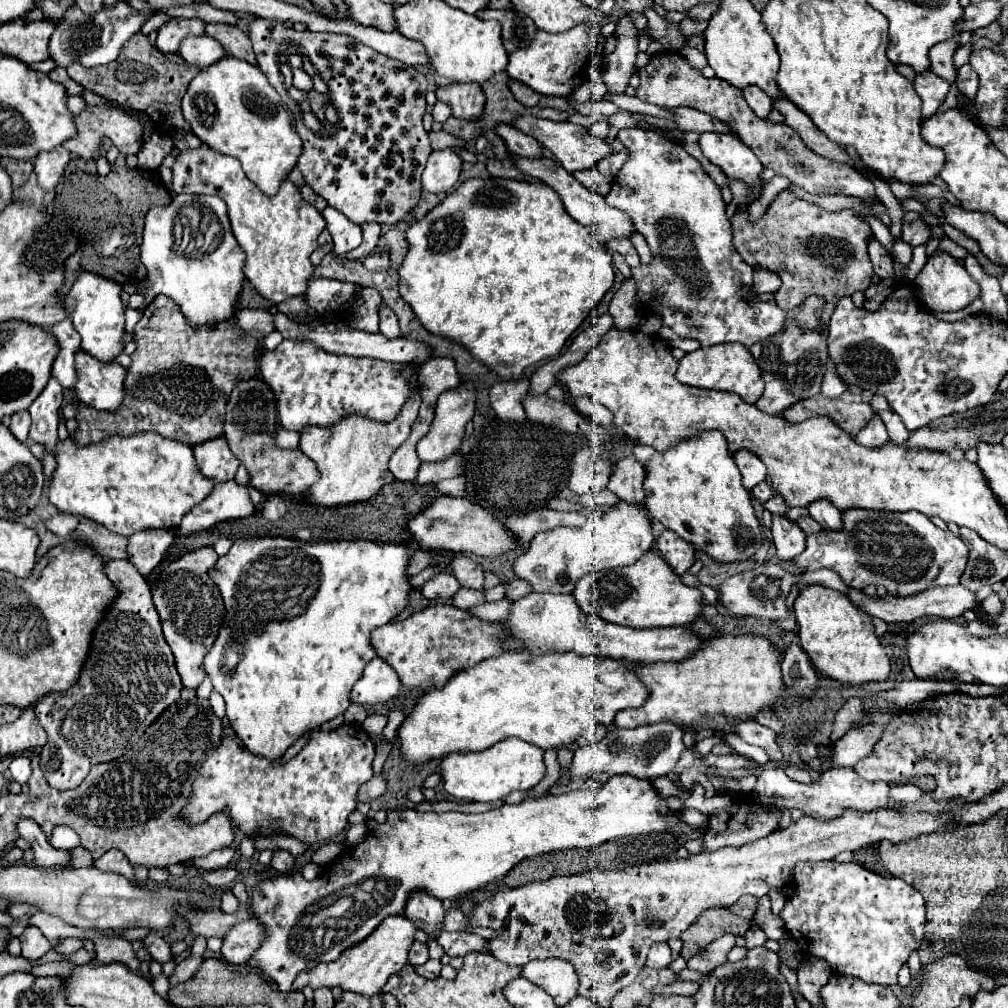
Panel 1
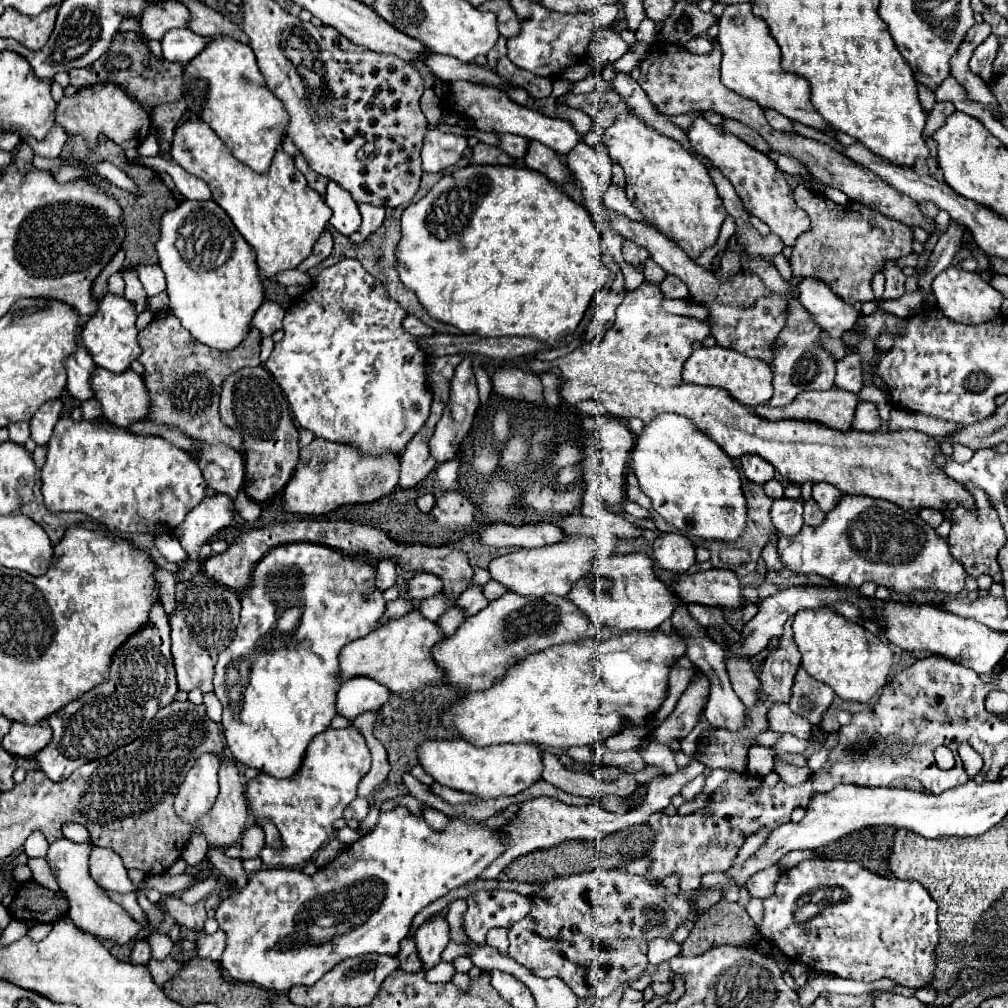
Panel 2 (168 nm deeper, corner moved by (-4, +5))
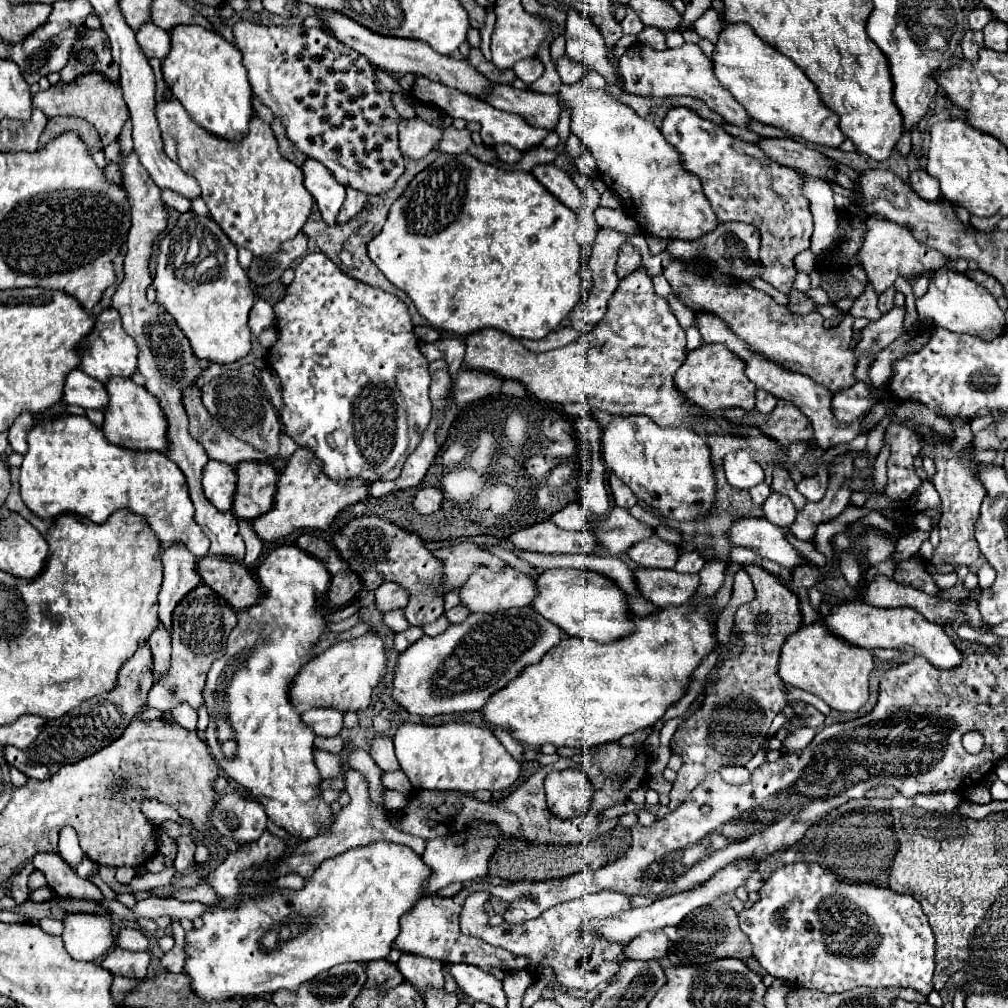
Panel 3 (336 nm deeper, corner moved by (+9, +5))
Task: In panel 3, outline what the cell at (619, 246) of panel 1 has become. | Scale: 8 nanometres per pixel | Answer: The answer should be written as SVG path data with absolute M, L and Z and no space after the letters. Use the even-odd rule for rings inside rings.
M629 243L621 245L621 249L619 249L619 259L617 259L617 277L619 277L619 279L627 277L627 275L633 273L635 269L639 269L639 265L641 265L641 255L639 255L639 251L637 251L633 245L629 245Z

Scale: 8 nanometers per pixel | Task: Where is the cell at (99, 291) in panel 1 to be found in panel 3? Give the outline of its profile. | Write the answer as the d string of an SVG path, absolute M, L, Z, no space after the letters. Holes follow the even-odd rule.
M109 307L95 315L93 331L79 345L79 369L101 383L107 383L111 377L131 377L137 369L137 345L133 345L129 335L125 335L117 309Z

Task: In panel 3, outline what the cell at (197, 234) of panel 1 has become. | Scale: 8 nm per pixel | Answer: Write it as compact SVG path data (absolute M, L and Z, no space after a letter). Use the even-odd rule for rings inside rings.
M195 211L181 213L173 229L159 241L157 273L153 277L153 287L157 291L157 303L175 319L177 327L189 339L193 353L199 359L209 359L213 363L233 363L247 355L251 349L251 331L247 327L247 315L255 303L255 293L247 273L237 261L237 247L223 233L223 229L205 215Z

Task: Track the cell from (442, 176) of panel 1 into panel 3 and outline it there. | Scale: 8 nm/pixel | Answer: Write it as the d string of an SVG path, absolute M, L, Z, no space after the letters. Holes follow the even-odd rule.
M403 119L399 125L399 149L409 159L423 159L433 149L437 149L439 141L443 137L443 131L439 127L433 127L425 121L417 119Z

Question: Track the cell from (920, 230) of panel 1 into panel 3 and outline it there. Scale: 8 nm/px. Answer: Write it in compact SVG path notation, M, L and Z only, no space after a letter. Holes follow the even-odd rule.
M915 171L915 173L911 173L909 185L911 185L911 189L913 189L923 201L937 201L937 199L941 197L937 179L929 177L927 171Z

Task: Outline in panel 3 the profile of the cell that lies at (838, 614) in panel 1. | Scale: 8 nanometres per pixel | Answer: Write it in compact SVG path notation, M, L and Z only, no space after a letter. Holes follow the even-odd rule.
M823 617L811 625L803 625L799 631L791 633L781 647L779 675L787 685L799 687L821 697L831 709L843 713L859 711L869 699L869 673L873 669L871 651L851 645L841 637L835 637L825 629Z

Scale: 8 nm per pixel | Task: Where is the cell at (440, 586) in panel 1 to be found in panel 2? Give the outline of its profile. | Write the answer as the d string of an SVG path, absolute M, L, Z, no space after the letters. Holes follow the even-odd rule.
M416 573L408 583L408 595L416 601L434 597L442 591L440 577L434 577L432 573Z

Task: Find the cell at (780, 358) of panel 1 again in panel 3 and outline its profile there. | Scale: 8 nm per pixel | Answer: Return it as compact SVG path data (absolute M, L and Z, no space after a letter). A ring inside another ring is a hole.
M757 389L757 403L755 403L755 409L761 411L761 413L771 413L777 405L777 399L771 395L771 393L765 393L763 389Z

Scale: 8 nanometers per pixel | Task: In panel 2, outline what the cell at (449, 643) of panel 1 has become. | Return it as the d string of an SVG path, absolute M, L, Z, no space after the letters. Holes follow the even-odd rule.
M412 609L404 617L392 619L366 637L342 647L342 653L338 655L340 669L344 673L342 681L350 677L370 677L386 685L392 693L406 693L412 689L422 689L426 685L442 685L444 673L430 657L432 647L442 639L444 635L440 629L432 621L424 619L418 609Z

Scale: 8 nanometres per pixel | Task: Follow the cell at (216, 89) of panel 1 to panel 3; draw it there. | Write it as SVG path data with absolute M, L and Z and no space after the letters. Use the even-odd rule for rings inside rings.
M181 25L173 29L171 51L163 59L163 77L173 97L205 131L233 143L241 143L249 133L249 121L255 111L247 69L241 63L241 51L219 33L199 25Z

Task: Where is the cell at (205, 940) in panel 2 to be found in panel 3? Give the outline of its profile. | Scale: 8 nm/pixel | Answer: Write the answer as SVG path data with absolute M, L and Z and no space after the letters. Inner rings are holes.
M173 921L173 929L175 929L175 947L163 955L161 959L161 965L167 969L167 971L173 971L173 973L181 973L183 971L183 965L187 961L187 951L185 951L185 931L183 927L179 925L179 921Z

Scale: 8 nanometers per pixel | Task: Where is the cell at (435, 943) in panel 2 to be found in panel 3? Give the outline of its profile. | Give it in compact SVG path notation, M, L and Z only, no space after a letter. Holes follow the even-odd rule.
M403 953L399 957L397 965L399 965L399 971L405 977L405 981L409 981L419 993L423 993L429 985L443 987L443 975L441 975L443 963L437 959Z

